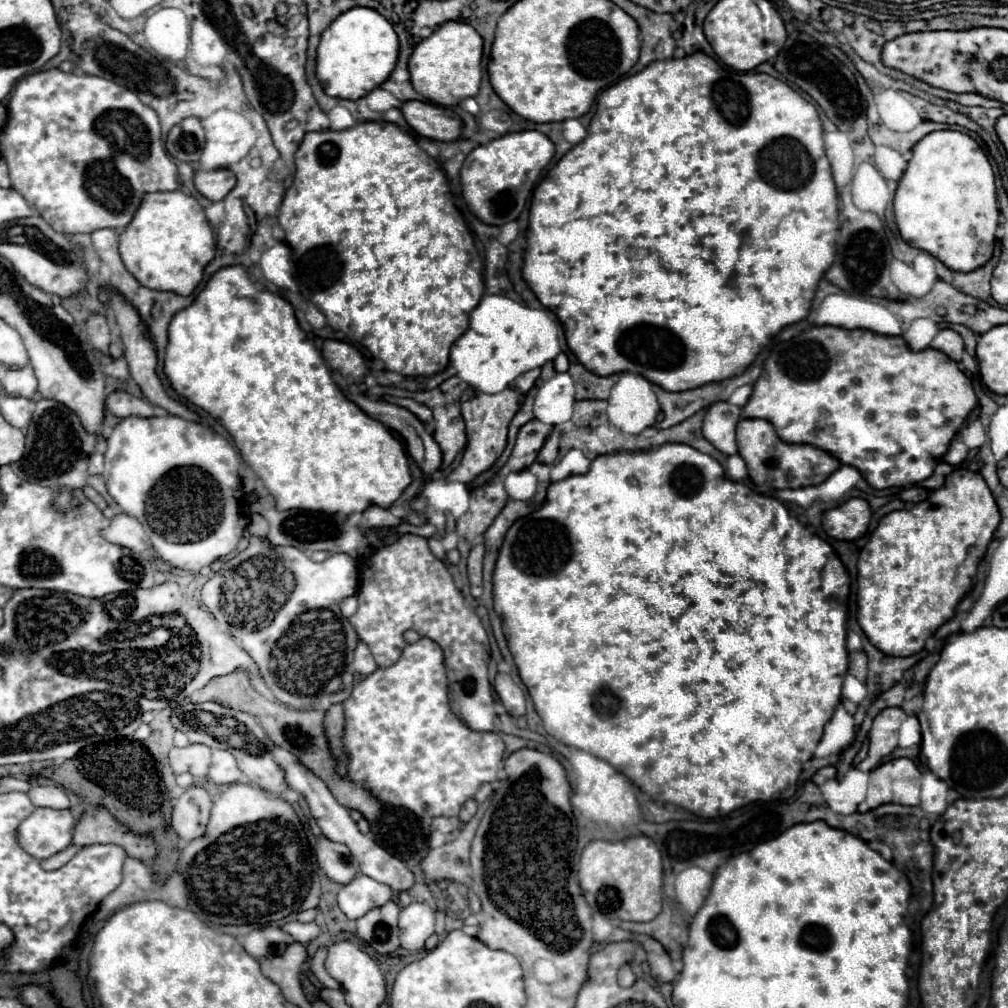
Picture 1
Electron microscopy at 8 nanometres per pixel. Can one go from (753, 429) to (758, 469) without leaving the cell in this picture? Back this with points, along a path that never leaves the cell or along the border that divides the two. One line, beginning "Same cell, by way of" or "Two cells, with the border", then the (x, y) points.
Same cell, by way of (753, 459)

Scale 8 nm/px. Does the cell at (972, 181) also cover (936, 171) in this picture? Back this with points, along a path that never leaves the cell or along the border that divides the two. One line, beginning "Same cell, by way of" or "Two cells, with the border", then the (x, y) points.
Same cell, by way of (954, 177)

